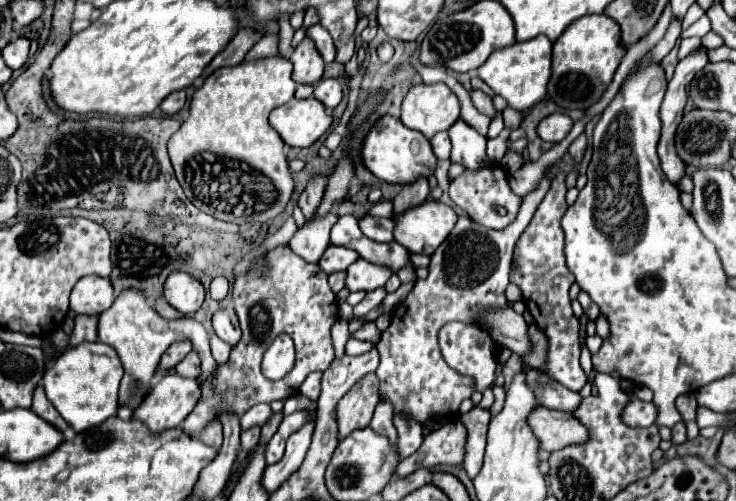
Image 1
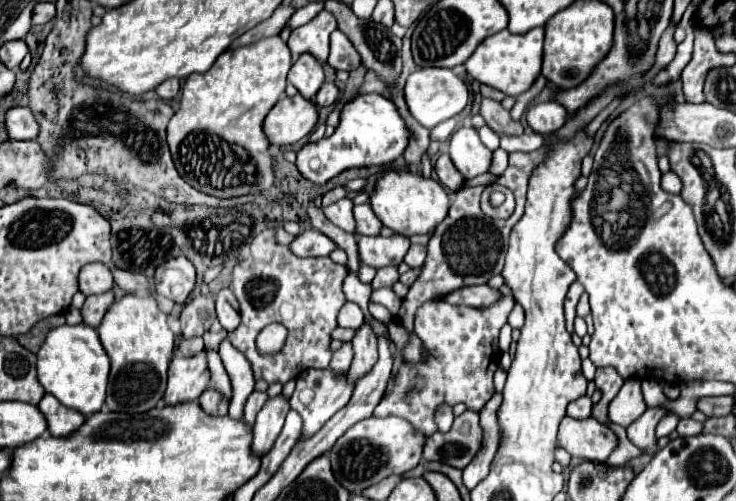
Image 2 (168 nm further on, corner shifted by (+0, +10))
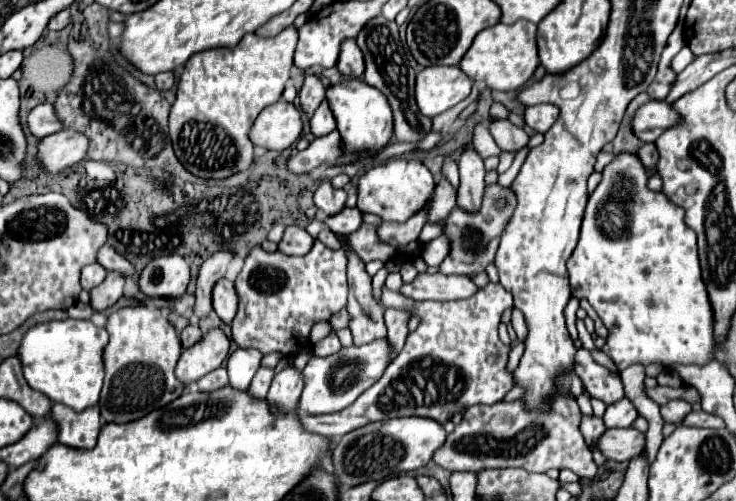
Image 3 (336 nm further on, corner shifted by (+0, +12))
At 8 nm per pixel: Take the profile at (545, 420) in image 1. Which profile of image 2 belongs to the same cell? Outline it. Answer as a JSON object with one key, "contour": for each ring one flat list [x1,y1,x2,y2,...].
{"contour":[[562,418,558,430,558,446,570,452,574,458,588,458,604,462,608,460,610,452,616,448,618,438,616,434,600,424,596,418]]}

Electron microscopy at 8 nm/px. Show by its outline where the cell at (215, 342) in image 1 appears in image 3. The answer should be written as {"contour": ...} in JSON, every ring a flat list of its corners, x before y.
{"contour":[[238,348,228,358,228,376,230,386,238,390,248,390,250,380,254,378,254,372,260,368,262,352,256,348]]}

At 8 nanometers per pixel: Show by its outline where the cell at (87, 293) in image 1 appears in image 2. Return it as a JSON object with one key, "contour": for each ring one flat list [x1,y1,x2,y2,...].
{"contour":[[86,264,78,274,78,288,84,296,104,294,114,288,112,272,106,264]]}

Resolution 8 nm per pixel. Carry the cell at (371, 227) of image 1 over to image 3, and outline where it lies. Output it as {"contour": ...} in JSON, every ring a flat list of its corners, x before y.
{"contour":[[342,208,342,212,324,218,324,224,338,236,346,236,360,228,362,212,358,208]]}

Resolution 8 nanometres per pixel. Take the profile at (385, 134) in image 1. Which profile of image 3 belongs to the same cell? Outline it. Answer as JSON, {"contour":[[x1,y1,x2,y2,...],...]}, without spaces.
{"contour":[[348,78,348,80,340,80,336,84,330,84,330,88,326,90,326,100,336,118,338,132,340,132,346,148,380,150,392,140,392,136,394,136,392,110,390,110,386,96,378,88,368,86,366,82,362,82,358,78]]}

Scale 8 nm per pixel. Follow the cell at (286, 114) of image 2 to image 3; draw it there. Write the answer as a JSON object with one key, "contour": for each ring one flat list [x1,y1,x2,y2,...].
{"contour":[[284,100,264,108,248,132,254,146,266,150,286,150,300,138,302,112]]}

